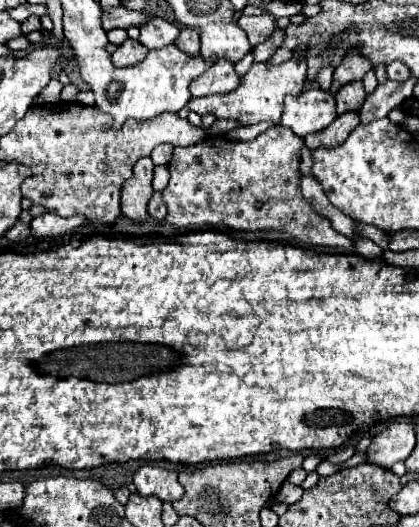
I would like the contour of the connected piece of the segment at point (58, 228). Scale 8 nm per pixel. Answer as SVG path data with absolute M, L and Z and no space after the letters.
M44 213L36 219L32 219L30 227L32 227L32 235L38 239L44 237L62 237L66 233L70 233L72 229L76 229L78 225L82 225L86 221L84 215L74 215L74 217L58 217L56 213Z

